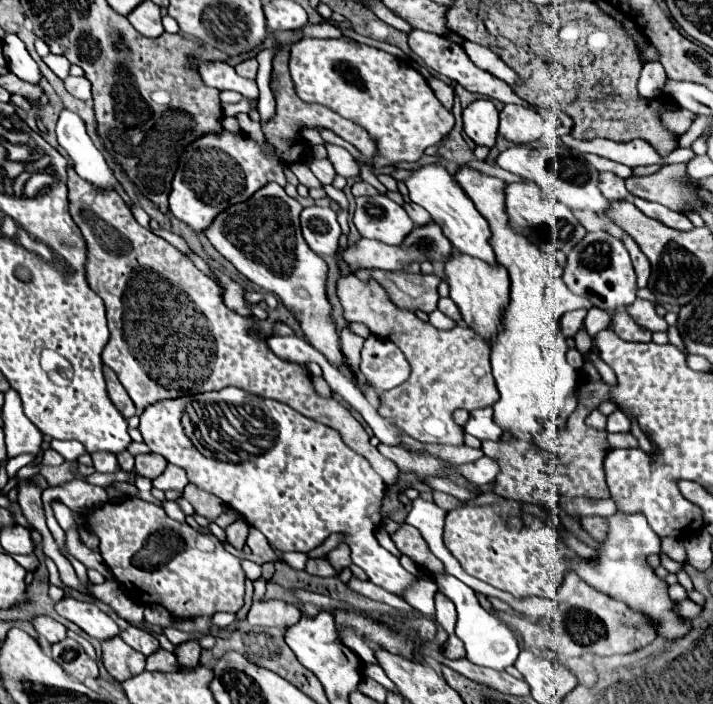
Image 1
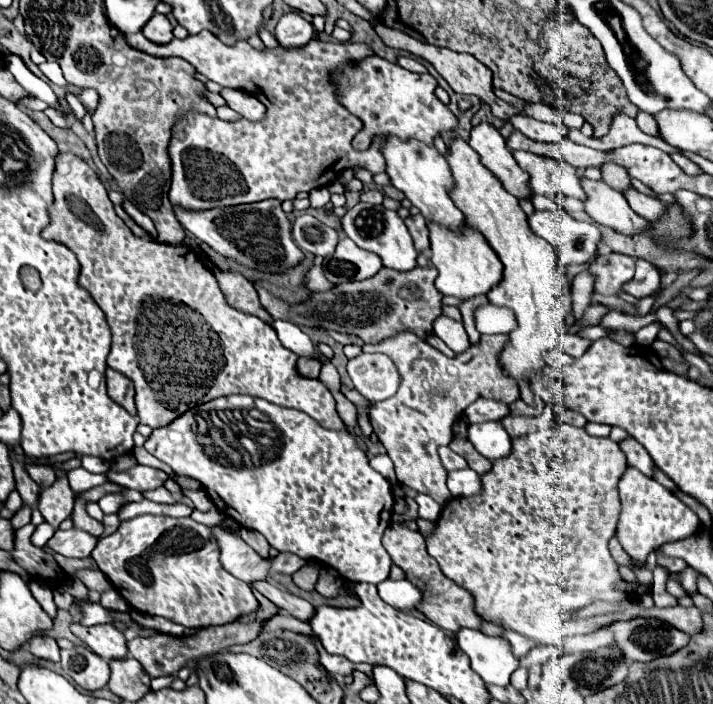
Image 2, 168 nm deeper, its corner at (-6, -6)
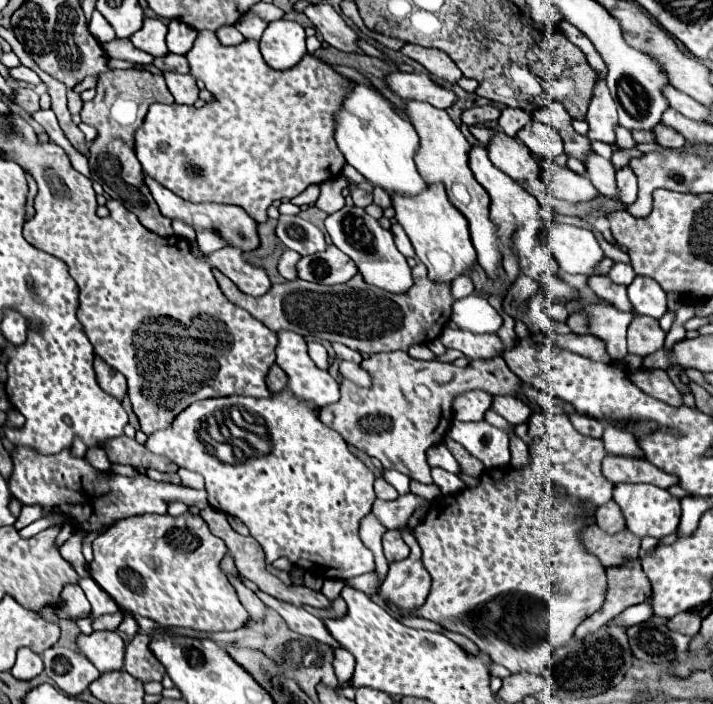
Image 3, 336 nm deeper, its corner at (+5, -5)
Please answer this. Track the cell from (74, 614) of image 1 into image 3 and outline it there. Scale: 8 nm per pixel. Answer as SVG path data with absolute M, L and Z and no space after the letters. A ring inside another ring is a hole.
M92 631L90 635L80 633L76 637L78 649L82 655L86 655L100 673L116 671L124 663L124 647L126 643L116 631Z

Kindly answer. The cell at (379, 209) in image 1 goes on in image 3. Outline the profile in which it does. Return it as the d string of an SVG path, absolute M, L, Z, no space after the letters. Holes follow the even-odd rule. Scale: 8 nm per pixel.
M342 207L340 211L332 213L324 221L326 231L332 239L332 243L344 251L348 257L354 259L358 271L364 275L364 279L370 285L376 285L380 289L392 291L392 293L404 293L408 287L412 287L412 275L410 267L406 263L406 257L396 249L392 233L384 229L378 219L370 217L366 209L362 207Z

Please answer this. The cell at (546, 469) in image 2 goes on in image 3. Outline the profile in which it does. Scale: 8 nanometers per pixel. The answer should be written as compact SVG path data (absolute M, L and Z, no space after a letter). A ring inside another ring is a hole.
M554 413L548 417L546 421L546 435L544 437L538 437L538 439L532 439L528 441L528 453L530 453L530 459L526 463L526 467L502 467L502 469L486 469L480 477L478 477L478 485L476 487L466 487L462 489L460 493L454 493L454 495L442 495L438 499L434 499L430 503L430 511L426 513L426 517L422 519L422 523L416 527L416 529L422 529L422 559L424 559L424 567L428 569L432 577L432 591L426 599L426 603L416 611L418 617L424 617L424 619L430 619L430 621L436 621L440 623L442 627L446 627L448 631L454 631L454 633L462 633L466 637L470 637L478 647L480 651L488 651L488 655L492 655L492 661L494 663L500 663L504 665L506 669L510 669L510 673L518 673L518 671L530 671L530 673L536 673L536 675L542 675L548 667L548 661L550 661L550 655L554 651L554 647L558 645L566 645L574 633L574 629L588 617L592 615L594 611L602 609L604 605L604 599L606 599L606 591L608 591L608 581L606 581L606 567L602 567L600 559L596 559L596 555L592 555L586 545L582 543L582 531L590 525L588 519L580 517L580 511L582 509L582 503L592 503L596 509L604 503L608 503L612 499L612 489L614 485L604 477L602 473L602 459L606 455L604 451L604 445L600 443L600 439L592 439L592 437L586 437L586 435L580 435L570 419L564 415L564 413ZM550 483L556 483L558 487L562 487L562 495L560 497L552 497L548 493L548 485Z

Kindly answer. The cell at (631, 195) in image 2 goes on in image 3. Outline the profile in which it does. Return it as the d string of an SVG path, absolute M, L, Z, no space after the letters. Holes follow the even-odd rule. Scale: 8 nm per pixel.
M592 155L592 159L588 159L586 163L588 169L588 177L592 179L592 185L610 199L618 197L618 185L616 185L616 169L610 161L602 159L600 155Z

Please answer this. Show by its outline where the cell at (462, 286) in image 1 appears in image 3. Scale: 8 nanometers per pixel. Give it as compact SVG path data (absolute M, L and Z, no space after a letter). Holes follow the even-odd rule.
M426 187L418 197L400 197L392 193L396 219L404 225L416 257L428 267L428 279L436 283L452 283L460 275L468 275L476 265L476 249L470 241L466 217L448 201L444 187Z

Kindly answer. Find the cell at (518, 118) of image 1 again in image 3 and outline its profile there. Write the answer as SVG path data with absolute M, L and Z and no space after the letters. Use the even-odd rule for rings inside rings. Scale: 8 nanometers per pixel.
M530 121L528 125L524 125L518 135L516 135L536 157L544 157L544 159L556 159L558 155L564 153L562 147L562 139L560 135L546 123L540 121Z

